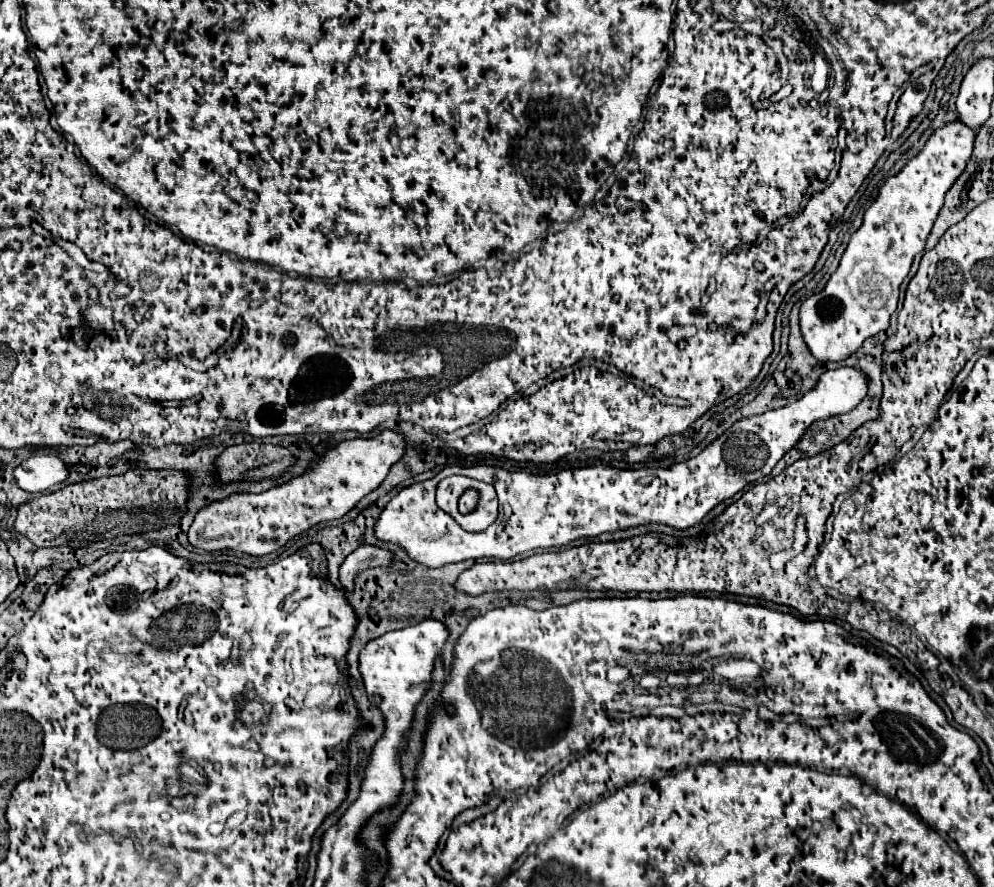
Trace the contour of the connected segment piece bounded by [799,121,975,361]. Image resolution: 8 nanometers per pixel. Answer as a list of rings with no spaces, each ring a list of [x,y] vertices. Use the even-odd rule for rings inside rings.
[[[961,121],[949,123],[929,137],[923,151],[913,157],[901,173],[885,181],[879,197],[867,209],[863,225],[851,235],[839,269],[831,275],[821,293],[811,295],[801,305],[801,333],[809,351],[819,361],[843,361],[855,353],[865,339],[889,327],[889,317],[897,309],[899,287],[915,255],[925,249],[935,217],[943,207],[945,193],[963,173],[971,157],[973,139],[975,133]]]

